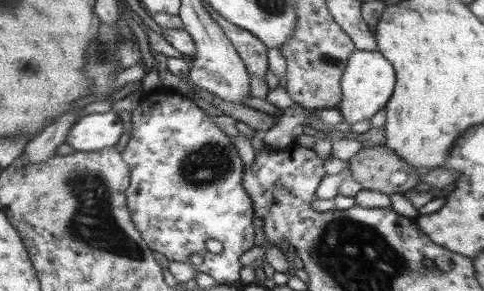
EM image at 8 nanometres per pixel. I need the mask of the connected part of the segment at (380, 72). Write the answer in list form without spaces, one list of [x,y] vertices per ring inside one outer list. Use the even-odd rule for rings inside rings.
[[[355,50],[347,58],[345,69],[341,76],[338,111],[349,125],[365,121],[373,117],[379,109],[384,107],[394,88],[394,69],[392,65],[377,51]]]

